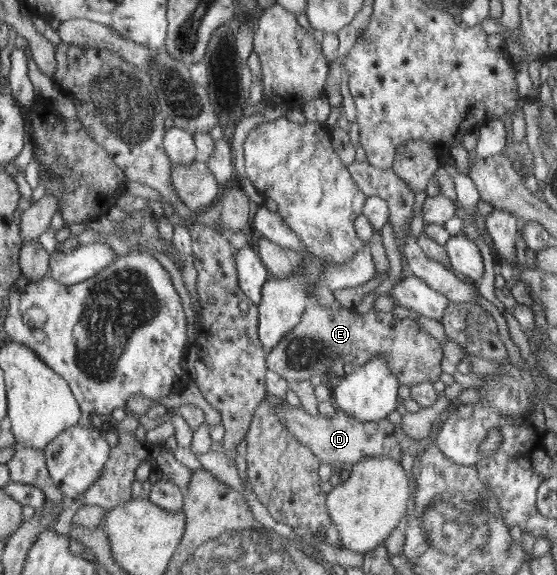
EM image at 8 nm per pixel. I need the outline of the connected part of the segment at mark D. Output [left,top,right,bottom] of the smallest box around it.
[275,402,405,464]

